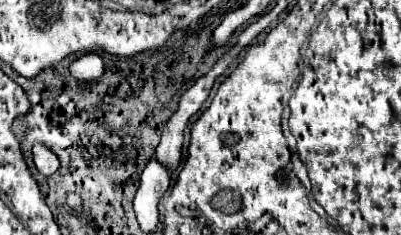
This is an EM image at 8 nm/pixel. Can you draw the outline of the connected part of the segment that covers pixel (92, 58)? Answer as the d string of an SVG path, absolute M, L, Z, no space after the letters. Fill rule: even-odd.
M88 52L84 56L80 56L78 60L74 60L70 64L70 74L80 80L80 82L86 82L86 80L96 80L100 78L104 72L104 62L98 54L94 52Z

